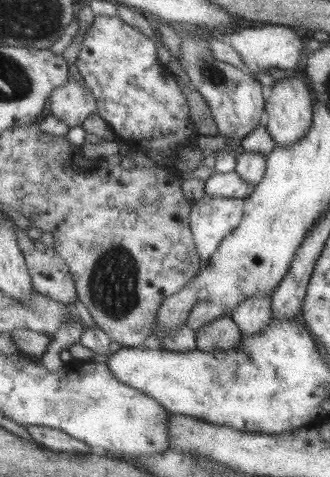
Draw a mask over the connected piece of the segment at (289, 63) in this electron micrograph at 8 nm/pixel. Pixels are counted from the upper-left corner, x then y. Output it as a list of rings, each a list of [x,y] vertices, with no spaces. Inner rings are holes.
[[[269,24],[262,27],[250,27],[250,29],[242,29],[238,33],[216,34],[218,39],[232,46],[236,51],[240,52],[244,64],[250,68],[250,73],[269,73],[270,68],[300,70],[303,64],[304,41],[300,35],[296,35],[296,29],[285,25]]]

